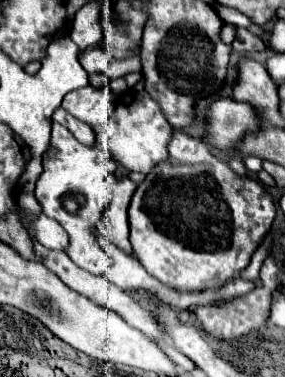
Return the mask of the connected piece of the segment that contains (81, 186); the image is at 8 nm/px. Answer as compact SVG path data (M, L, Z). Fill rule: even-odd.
M58 123L52 125L50 143L56 147L56 153L52 159L42 161L44 171L36 183L36 199L42 207L42 213L46 217L56 219L70 235L70 247L66 247L66 255L72 259L72 263L92 275L106 275L112 261L106 255L106 251L100 247L92 229L102 219L112 185L116 183L116 177L114 177L116 161L110 155L110 151L106 151L100 145L94 145L94 147L80 145L70 135L70 131L66 127L60 127ZM72 195L80 195L84 199L84 205L76 213L68 211L66 207L66 199Z

